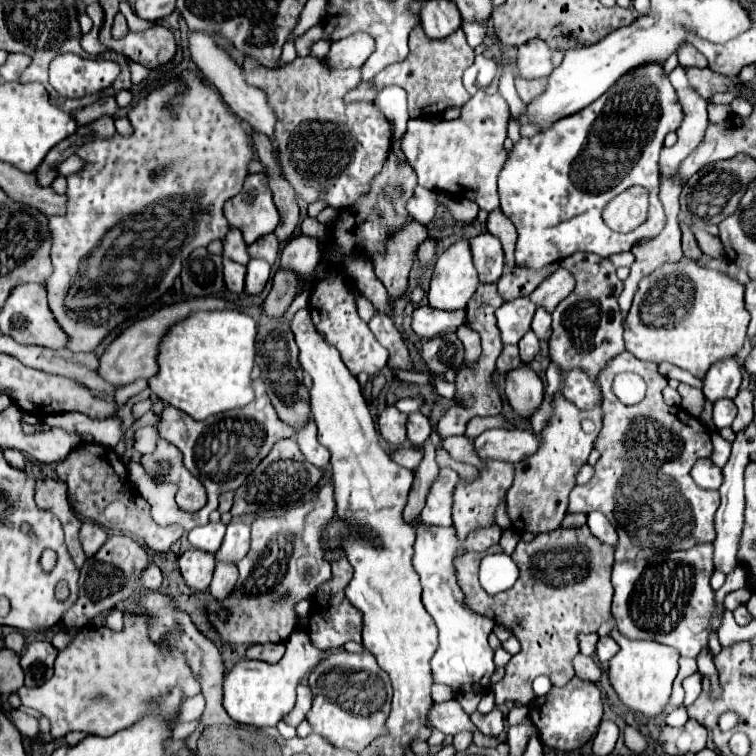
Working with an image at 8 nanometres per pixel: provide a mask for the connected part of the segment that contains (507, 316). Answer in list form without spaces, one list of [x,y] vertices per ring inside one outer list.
[[[525,296],[511,302],[503,302],[495,310],[503,344],[517,344],[523,338],[523,334],[529,332],[533,314],[535,314],[535,304]]]

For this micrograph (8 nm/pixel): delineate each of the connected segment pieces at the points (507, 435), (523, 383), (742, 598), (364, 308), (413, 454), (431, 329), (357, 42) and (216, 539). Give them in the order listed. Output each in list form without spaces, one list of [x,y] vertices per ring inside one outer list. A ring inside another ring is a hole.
[[[493,428],[481,432],[473,440],[473,448],[481,460],[503,460],[507,464],[517,464],[521,458],[537,452],[539,436],[531,430]]]
[[[517,368],[507,374],[505,394],[515,414],[527,420],[539,410],[545,396],[545,388],[531,368]]]
[[[731,592],[731,594],[725,598],[725,608],[727,608],[727,610],[735,610],[735,608],[739,608],[741,604],[745,604],[749,598],[751,598],[751,592]]]
[[[357,292],[357,306],[359,306],[359,316],[361,316],[365,322],[369,322],[369,320],[375,316],[373,304],[371,304],[363,294],[359,294],[359,292]]]
[[[401,448],[399,452],[393,454],[393,460],[395,460],[397,464],[409,468],[409,470],[417,468],[419,462],[421,462],[421,458],[423,458],[423,454],[421,454],[419,450],[415,450],[415,448]]]
[[[419,306],[413,312],[411,328],[419,338],[435,338],[443,332],[457,330],[465,322],[465,312],[463,310],[453,310],[453,312],[443,312],[435,310],[431,306]]]
[[[353,34],[343,40],[337,40],[331,44],[331,50],[327,52],[325,66],[329,70],[345,70],[345,68],[361,68],[369,54],[373,52],[375,42],[367,34]]]
[[[209,522],[207,526],[193,528],[193,530],[189,532],[189,542],[191,542],[195,548],[203,550],[203,552],[215,554],[215,552],[219,550],[221,542],[223,542],[223,536],[225,536],[225,524],[221,524],[221,522],[217,522],[217,524]]]

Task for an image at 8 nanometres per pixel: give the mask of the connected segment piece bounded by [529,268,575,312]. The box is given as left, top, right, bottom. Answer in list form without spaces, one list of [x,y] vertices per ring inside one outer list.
[[[559,268],[557,272],[553,272],[545,282],[539,284],[537,290],[533,290],[533,294],[529,296],[537,306],[545,308],[547,312],[553,312],[555,306],[567,298],[573,292],[573,274],[567,272],[565,268]]]

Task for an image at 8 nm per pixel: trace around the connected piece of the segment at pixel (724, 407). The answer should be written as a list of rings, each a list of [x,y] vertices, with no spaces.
[[[719,400],[717,404],[713,404],[713,422],[717,428],[731,426],[735,416],[737,416],[737,406],[733,400]]]

